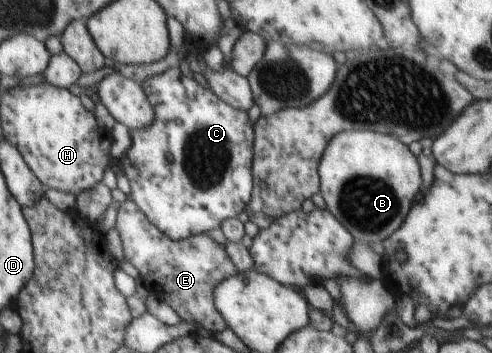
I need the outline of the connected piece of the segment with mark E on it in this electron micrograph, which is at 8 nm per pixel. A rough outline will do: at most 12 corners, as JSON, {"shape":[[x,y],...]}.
{"shape":[[129,195],[125,258],[143,285],[211,334],[227,324],[215,287],[236,274],[207,233],[165,235]]}

